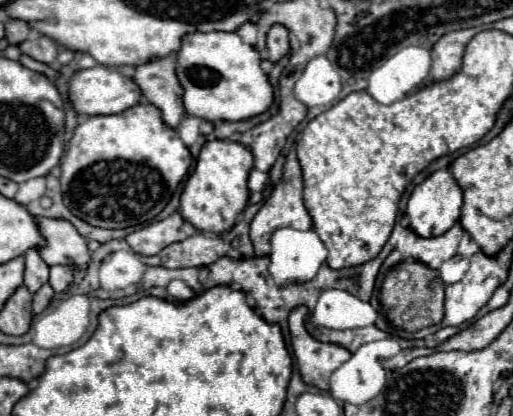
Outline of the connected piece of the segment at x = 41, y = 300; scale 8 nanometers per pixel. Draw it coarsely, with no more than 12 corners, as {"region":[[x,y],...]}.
{"region":[[48,283],[34,293],[34,313],[48,307],[54,289]]}

